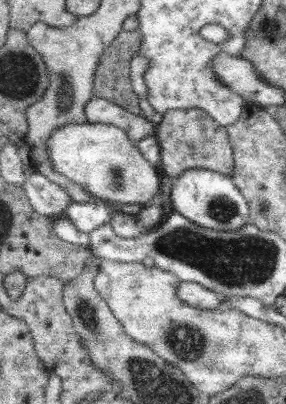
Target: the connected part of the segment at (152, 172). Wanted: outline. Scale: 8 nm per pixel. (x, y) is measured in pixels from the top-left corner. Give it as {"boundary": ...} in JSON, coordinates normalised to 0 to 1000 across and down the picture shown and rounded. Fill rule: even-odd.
{"boundary":[[[308,304],[196,317],[164,347],[164,374],[189,421],[199,421],[238,446],[276,455],[332,490],[427,505],[490,507],[538,495],[542,480],[563,475],[559,438],[552,438],[559,421],[531,411],[483,371],[479,359],[444,339],[434,324],[406,312]]]}

